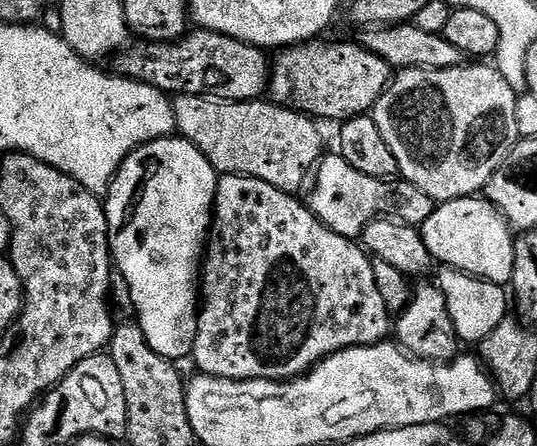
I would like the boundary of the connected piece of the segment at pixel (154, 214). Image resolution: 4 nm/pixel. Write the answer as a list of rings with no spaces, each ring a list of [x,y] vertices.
[[[180,135],[164,137],[158,141],[152,141],[146,145],[140,145],[131,156],[119,167],[119,171],[113,176],[113,182],[109,184],[109,191],[103,204],[107,223],[109,224],[109,252],[115,269],[122,273],[130,288],[130,297],[133,300],[133,313],[136,324],[141,326],[143,335],[147,337],[147,343],[151,343],[151,351],[163,355],[174,363],[180,362],[180,357],[188,358],[193,352],[195,335],[197,334],[197,315],[199,312],[199,274],[203,268],[205,247],[209,240],[209,227],[213,224],[213,200],[217,194],[217,170],[211,167],[211,163],[200,151]]]

